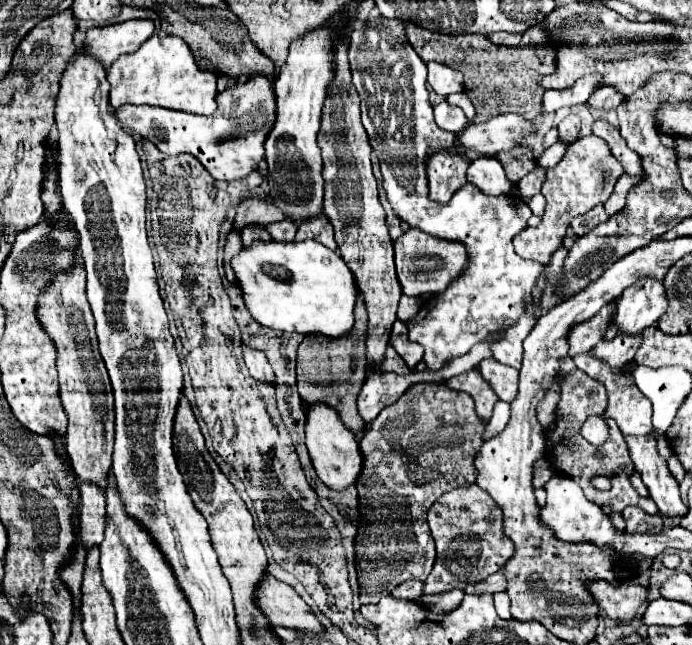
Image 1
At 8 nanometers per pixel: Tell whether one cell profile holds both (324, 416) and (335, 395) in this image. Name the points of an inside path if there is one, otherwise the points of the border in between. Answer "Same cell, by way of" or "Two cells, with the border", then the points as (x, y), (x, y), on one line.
Two cells, with the border (306, 409), (315, 407), (317, 404), (324, 404), (335, 409), (341, 422), (359, 440)

